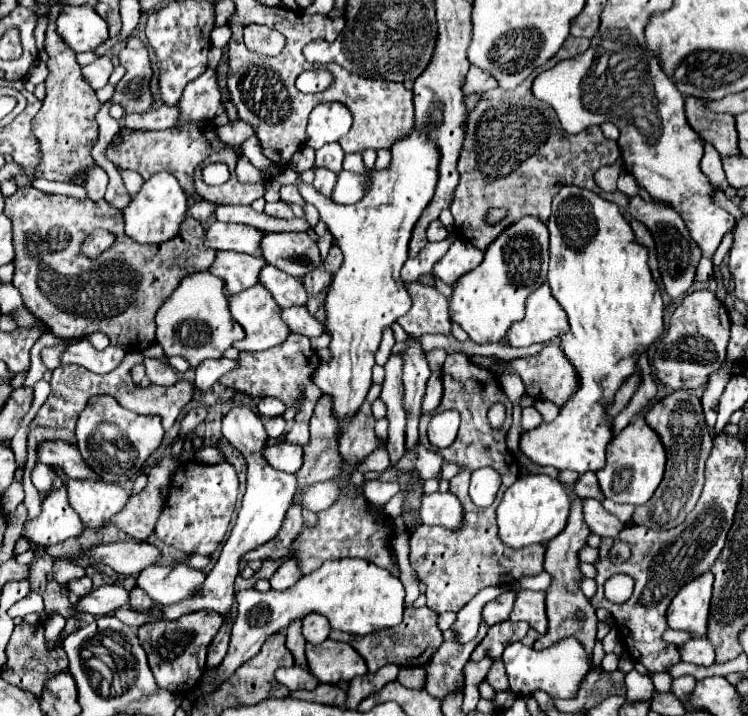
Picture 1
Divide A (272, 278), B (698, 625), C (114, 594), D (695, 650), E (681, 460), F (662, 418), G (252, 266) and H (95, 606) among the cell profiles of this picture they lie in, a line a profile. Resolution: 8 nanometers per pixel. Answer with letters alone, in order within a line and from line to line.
A
B
C H
D
E F
G

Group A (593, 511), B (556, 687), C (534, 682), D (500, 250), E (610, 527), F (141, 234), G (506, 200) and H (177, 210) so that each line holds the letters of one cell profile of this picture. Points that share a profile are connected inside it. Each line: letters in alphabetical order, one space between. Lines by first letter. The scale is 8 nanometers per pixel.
A E
B C
D
F H
G

